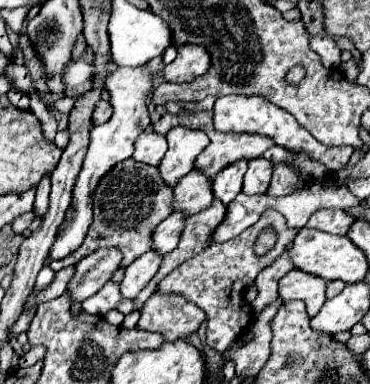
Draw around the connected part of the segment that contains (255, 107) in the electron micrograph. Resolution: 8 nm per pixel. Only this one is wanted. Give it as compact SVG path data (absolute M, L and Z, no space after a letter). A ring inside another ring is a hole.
M221 96L221 98L217 98L213 112L215 112L213 122L219 132L237 132L237 134L247 132L247 134L269 136L275 142L275 146L287 148L291 154L305 154L311 160L321 162L329 172L339 172L349 162L349 156L353 154L353 148L349 148L349 146L327 148L327 146L319 144L303 126L297 124L297 120L289 112L277 108L263 96Z

